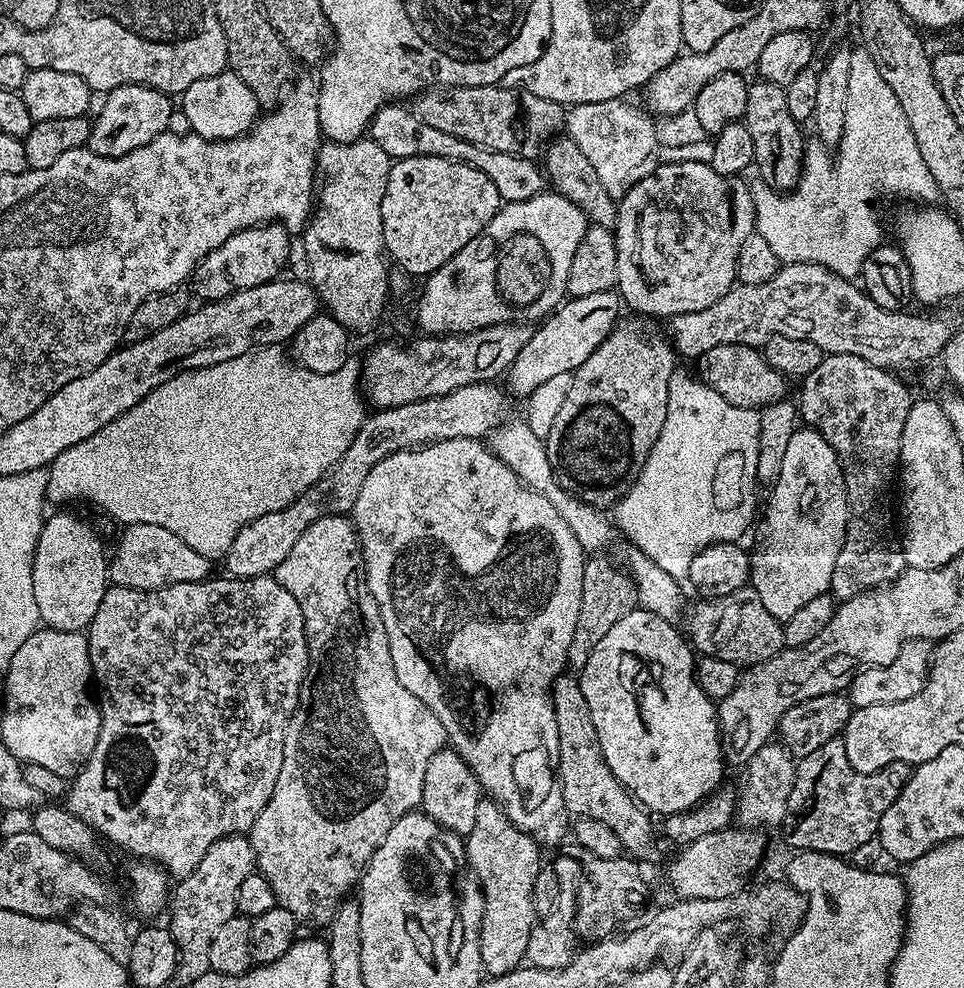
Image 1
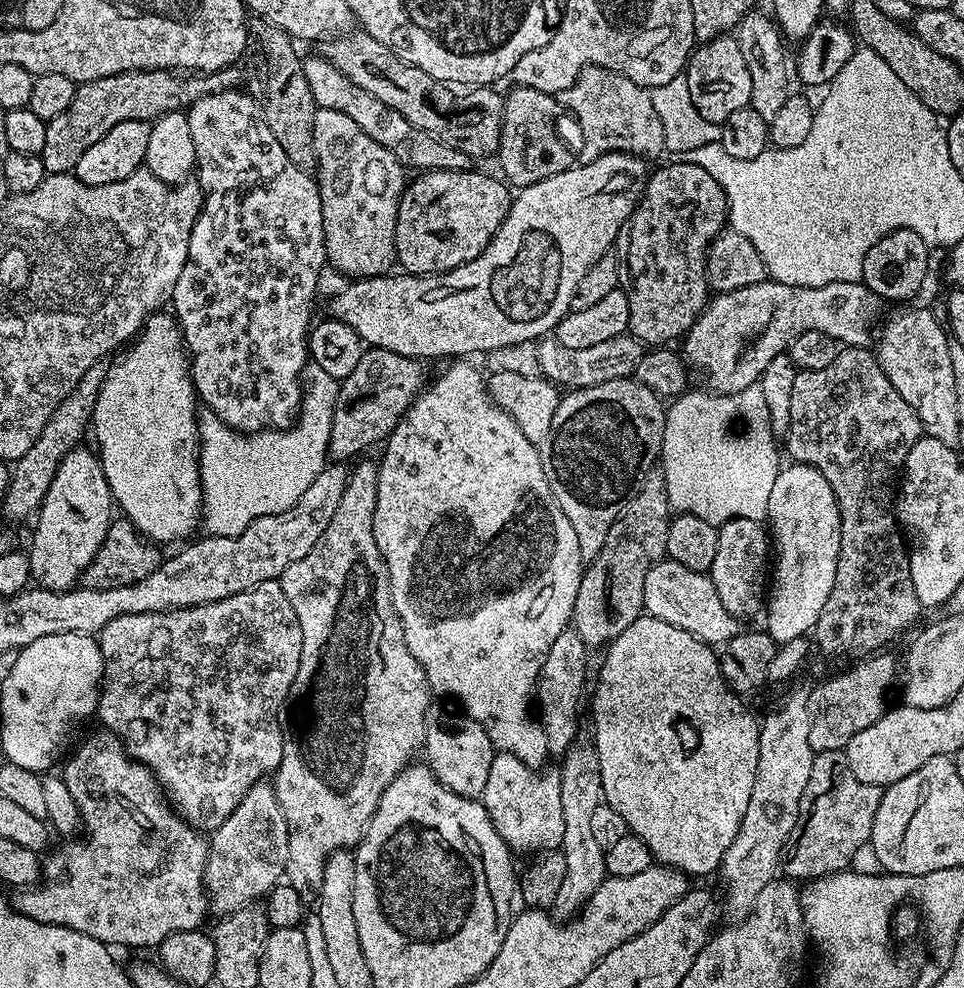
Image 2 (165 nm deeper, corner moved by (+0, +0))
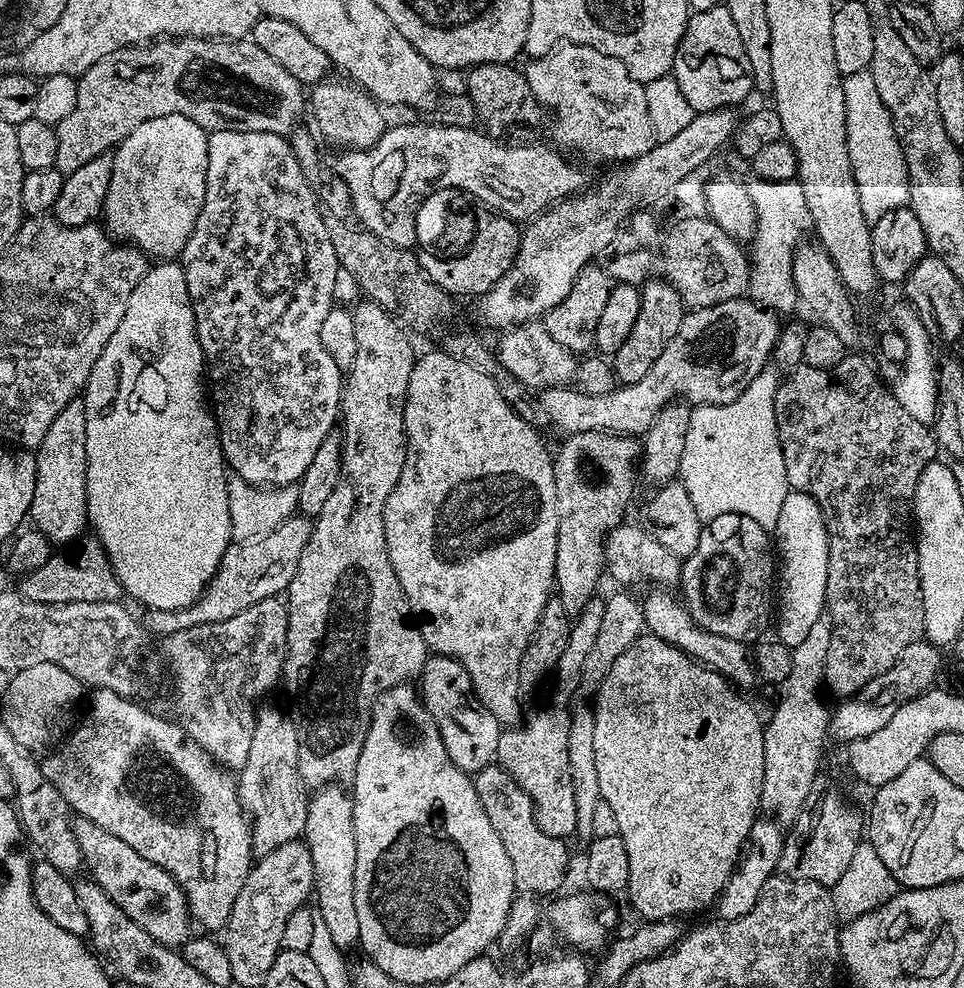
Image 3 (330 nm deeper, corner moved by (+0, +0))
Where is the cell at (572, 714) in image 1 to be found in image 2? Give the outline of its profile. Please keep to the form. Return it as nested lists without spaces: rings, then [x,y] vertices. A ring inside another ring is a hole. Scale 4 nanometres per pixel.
[[[569,626],[566,630],[562,630],[562,634],[558,634],[558,638],[554,638],[554,646],[550,646],[550,654],[546,654],[546,662],[542,662],[534,700],[538,705],[540,725],[546,734],[549,757],[563,757],[578,735],[576,715],[579,714],[580,708],[576,703],[580,700],[580,691],[583,690],[584,679],[588,676],[588,655],[590,655],[588,645],[582,642],[576,629]]]

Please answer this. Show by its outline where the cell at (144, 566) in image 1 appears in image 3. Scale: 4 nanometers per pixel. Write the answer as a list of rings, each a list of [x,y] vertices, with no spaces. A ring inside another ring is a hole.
[[[88,539],[73,543],[67,550],[57,551],[43,566],[38,566],[38,570],[23,573],[19,577],[20,595],[25,596],[30,602],[42,602],[43,604],[119,601],[122,589],[114,574],[112,564],[104,552],[104,547],[100,545],[99,540]]]

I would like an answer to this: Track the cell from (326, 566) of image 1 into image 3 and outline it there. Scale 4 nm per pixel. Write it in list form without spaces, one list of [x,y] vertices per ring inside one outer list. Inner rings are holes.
[[[373,300],[361,301],[357,308],[351,309],[358,354],[354,354],[354,362],[346,369],[340,393],[342,439],[338,486],[334,486],[334,494],[330,494],[326,506],[314,518],[310,542],[306,542],[302,558],[298,558],[298,570],[294,570],[294,578],[286,589],[288,655],[284,658],[282,688],[292,699],[290,715],[298,734],[300,777],[312,790],[347,781],[356,773],[358,754],[362,754],[368,733],[372,701],[387,688],[419,677],[430,655],[394,574],[394,566],[390,566],[384,533],[386,498],[398,486],[406,462],[404,403],[418,352],[412,349],[409,333],[392,313]]]

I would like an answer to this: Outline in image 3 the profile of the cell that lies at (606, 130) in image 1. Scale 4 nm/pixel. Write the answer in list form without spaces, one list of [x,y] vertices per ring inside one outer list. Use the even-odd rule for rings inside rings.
[[[565,42],[545,56],[527,62],[529,64],[522,68],[526,82],[530,82],[530,90],[534,90],[541,109],[548,111],[549,108],[556,115],[556,132],[562,143],[604,160],[616,160],[612,162],[637,160],[658,143],[647,110],[645,85],[639,84],[618,58],[610,58],[610,54],[602,54],[590,46]]]

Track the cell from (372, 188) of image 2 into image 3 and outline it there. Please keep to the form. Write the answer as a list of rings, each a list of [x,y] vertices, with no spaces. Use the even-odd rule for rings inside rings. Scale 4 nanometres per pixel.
[[[321,82],[310,92],[310,116],[312,112],[313,118],[316,119],[315,131],[321,137],[324,135],[336,150],[359,150],[374,146],[378,138],[382,138],[386,127],[385,109],[377,104],[371,94],[351,82],[328,83]]]

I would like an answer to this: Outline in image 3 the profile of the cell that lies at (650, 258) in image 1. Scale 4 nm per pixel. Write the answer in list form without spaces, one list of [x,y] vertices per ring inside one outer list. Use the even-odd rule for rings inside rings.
[[[652,278],[640,288],[638,319],[630,329],[626,342],[622,342],[622,346],[618,346],[614,354],[614,371],[620,384],[633,384],[638,382],[638,378],[646,375],[646,370],[650,370],[650,366],[654,366],[654,361],[660,357],[662,350],[666,350],[670,338],[678,334],[678,326],[682,326],[685,311],[683,298],[667,279]]]

